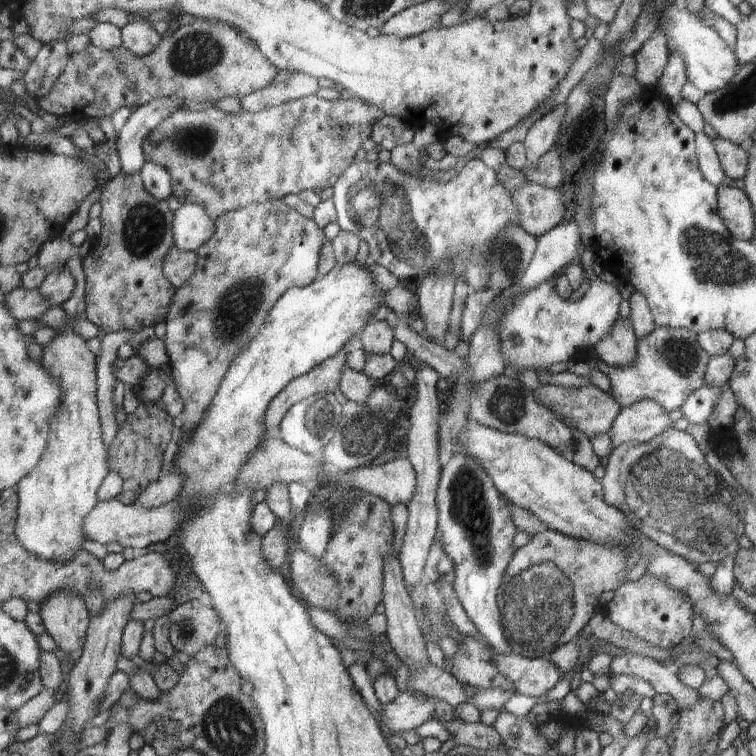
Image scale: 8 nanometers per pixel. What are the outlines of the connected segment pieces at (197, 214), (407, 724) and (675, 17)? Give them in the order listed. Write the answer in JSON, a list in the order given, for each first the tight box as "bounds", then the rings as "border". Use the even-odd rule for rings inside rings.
[{"bounds":[174,203,215,251],"border":[[[184,203],[174,212],[174,246],[197,251],[215,234],[215,219],[199,204]]]},{"bounds":[382,693,435,734],"border":[[[398,693],[382,706],[382,718],[390,724],[391,734],[410,732],[434,718],[435,699],[412,693]]]},{"bounds":[659,6,740,94],"border":[[[679,6],[669,7],[664,15],[659,15],[663,20],[660,24],[660,29],[667,32],[669,40],[669,48],[678,49],[683,56],[684,64],[687,72],[687,80],[692,82],[702,94],[720,91],[732,78],[737,74],[740,66],[735,51],[727,44],[715,30],[710,26],[706,26],[706,21],[703,21],[699,14],[688,11],[687,8]]]}]

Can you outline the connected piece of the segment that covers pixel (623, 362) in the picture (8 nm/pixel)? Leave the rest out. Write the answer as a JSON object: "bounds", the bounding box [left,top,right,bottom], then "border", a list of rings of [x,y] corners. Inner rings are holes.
{"bounds":[594,317,639,367],"border":[[[620,317],[604,338],[594,345],[596,356],[610,367],[632,365],[637,357],[639,338],[629,318]]]}

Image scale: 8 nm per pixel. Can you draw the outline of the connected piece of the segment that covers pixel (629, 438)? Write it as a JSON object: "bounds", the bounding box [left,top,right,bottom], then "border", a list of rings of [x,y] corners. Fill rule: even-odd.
{"bounds":[609,399,671,447],"border":[[[642,399],[620,409],[609,435],[614,447],[622,443],[645,443],[671,424],[668,413],[659,404],[650,399]]]}

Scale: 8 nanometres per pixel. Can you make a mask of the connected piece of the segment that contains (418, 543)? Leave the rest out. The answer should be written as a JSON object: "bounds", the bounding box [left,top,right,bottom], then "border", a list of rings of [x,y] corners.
{"bounds":[398,363,441,586],"border":[[[427,363],[422,364],[416,372],[415,383],[418,393],[415,402],[410,406],[408,433],[408,456],[407,459],[414,467],[416,475],[416,488],[412,498],[407,502],[407,527],[403,536],[399,551],[398,560],[401,562],[403,579],[406,586],[417,585],[425,578],[424,564],[434,544],[437,529],[437,510],[435,505],[436,487],[439,481],[441,462],[437,453],[437,432],[439,429],[439,397],[436,383],[440,376]]]}

